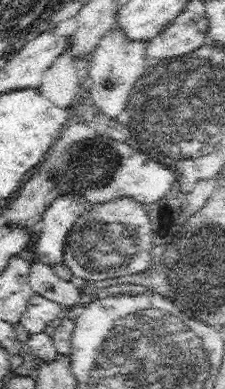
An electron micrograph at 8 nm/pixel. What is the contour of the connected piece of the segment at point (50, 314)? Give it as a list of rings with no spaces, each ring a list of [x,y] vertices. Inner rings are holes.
[[[34,293],[22,315],[21,324],[30,335],[39,334],[44,332],[49,324],[56,324],[64,311],[61,304]]]

